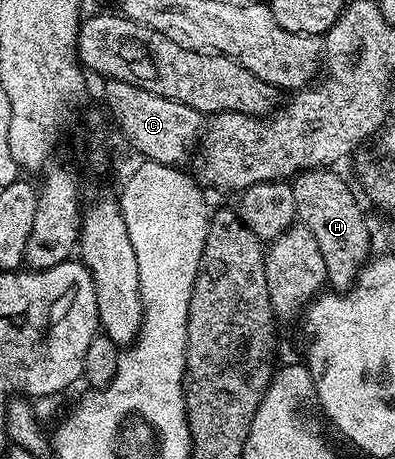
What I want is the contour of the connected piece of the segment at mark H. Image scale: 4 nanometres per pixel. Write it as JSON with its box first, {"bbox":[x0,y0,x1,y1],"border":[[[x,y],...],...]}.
{"bbox":[291,168,370,291],"border":[[[332,168],[307,169],[292,178],[291,184],[297,208],[296,220],[306,225],[319,242],[319,251],[323,251],[323,263],[327,263],[325,280],[333,291],[344,291],[353,286],[361,266],[370,260],[369,225],[365,222],[365,213],[357,202],[349,185],[333,173]]]}

